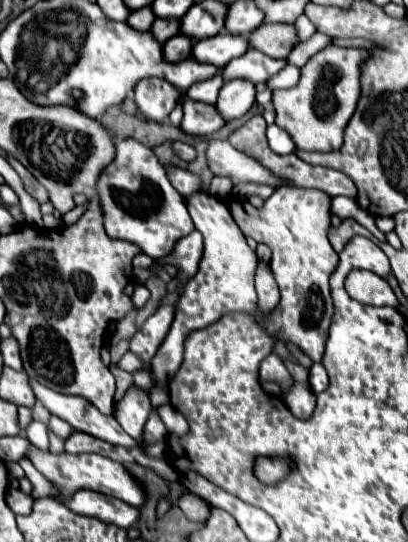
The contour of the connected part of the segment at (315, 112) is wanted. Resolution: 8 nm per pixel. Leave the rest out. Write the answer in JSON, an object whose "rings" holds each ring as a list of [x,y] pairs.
{"rings":[[[330,45],[316,53],[304,67],[296,87],[274,91],[276,125],[282,127],[294,145],[304,151],[334,151],[342,147],[342,133],[360,99],[360,67],[370,51]]]}

